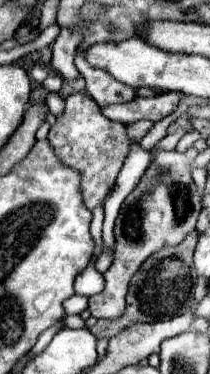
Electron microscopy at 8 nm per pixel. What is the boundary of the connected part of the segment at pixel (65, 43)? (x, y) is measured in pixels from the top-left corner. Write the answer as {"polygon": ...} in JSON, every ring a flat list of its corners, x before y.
{"polygon":[[62,30,54,42,52,70,56,70,64,80,80,78,80,72,74,66,74,54,76,54,78,42,80,42,80,36,70,32,70,30]]}

